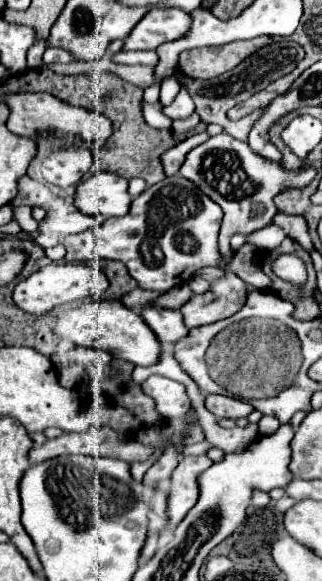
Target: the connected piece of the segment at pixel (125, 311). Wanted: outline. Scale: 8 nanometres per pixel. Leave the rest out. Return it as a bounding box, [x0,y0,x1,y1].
[52,301,162,365]

